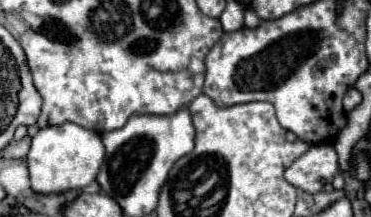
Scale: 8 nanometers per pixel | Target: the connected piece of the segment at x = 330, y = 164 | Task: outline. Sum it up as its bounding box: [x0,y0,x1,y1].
[284,144,338,194]

